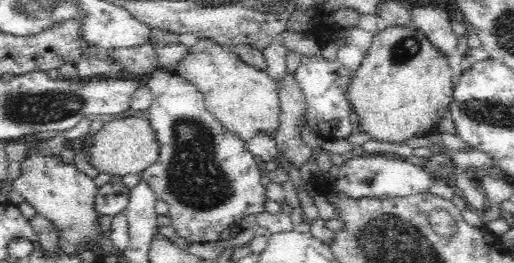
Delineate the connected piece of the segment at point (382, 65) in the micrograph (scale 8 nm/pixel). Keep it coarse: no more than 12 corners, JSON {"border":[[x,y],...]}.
{"border":[[412,24],[377,31],[347,91],[377,141],[436,131],[443,53]]}

